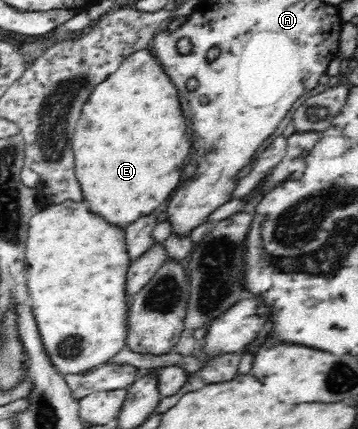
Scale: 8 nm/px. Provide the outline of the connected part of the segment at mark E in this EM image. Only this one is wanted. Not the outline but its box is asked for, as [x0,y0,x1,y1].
[71,48,192,227]

